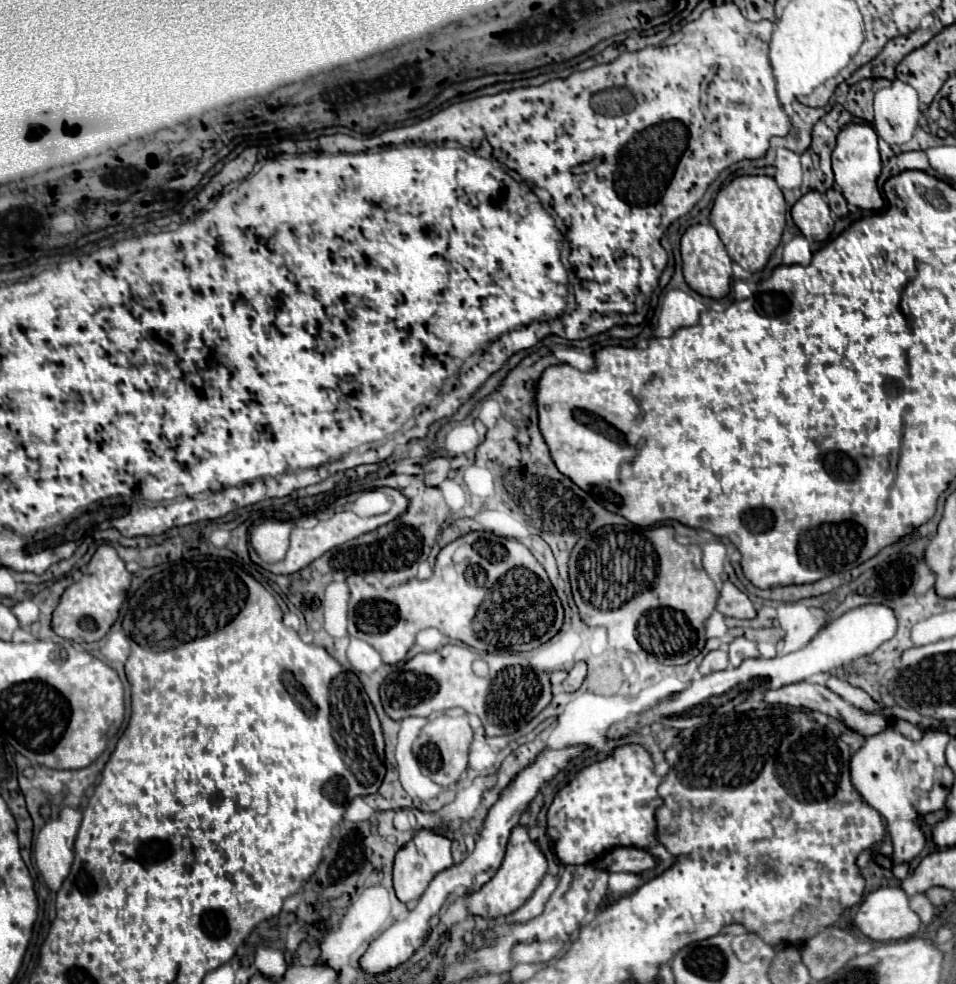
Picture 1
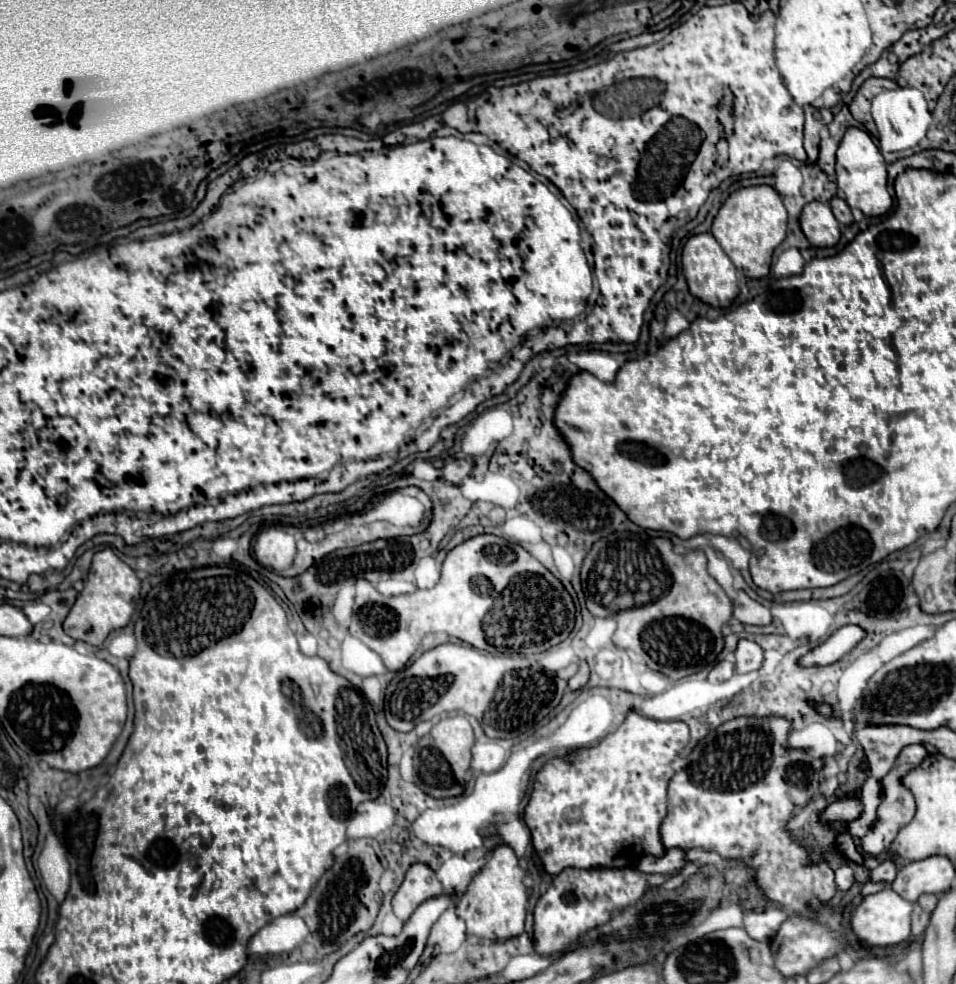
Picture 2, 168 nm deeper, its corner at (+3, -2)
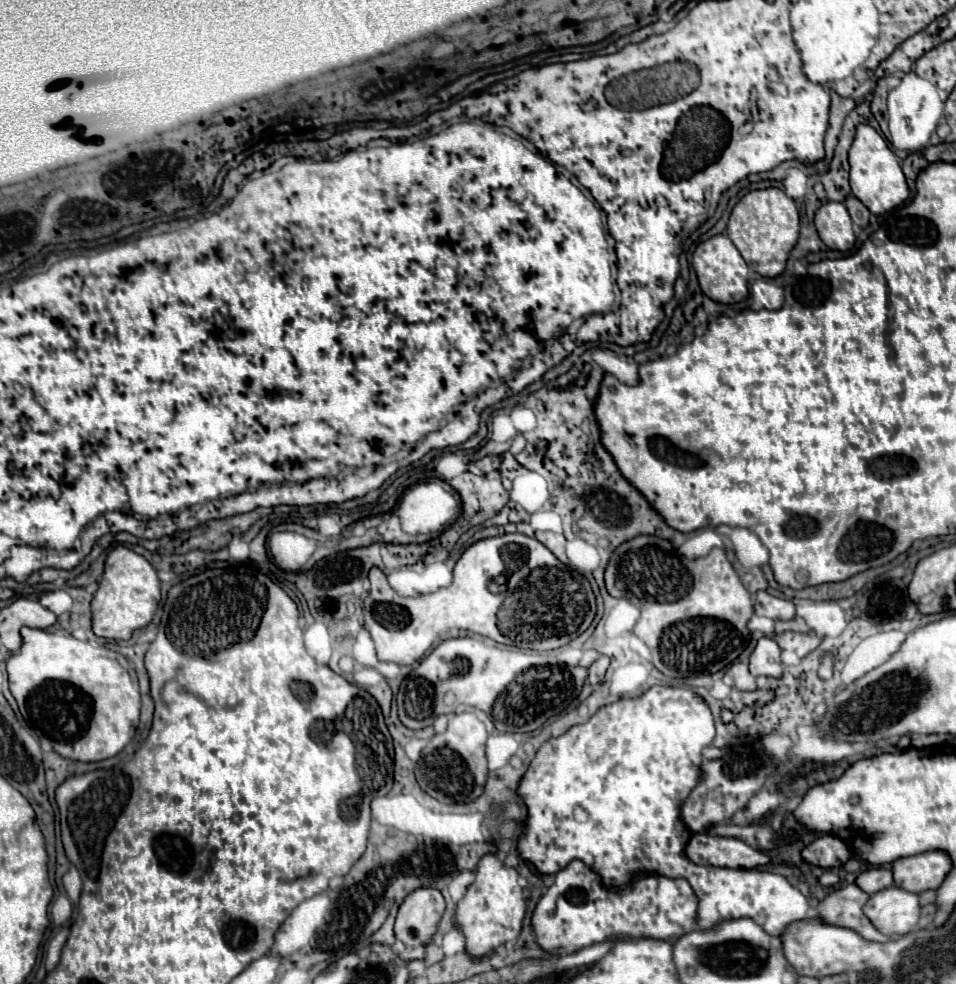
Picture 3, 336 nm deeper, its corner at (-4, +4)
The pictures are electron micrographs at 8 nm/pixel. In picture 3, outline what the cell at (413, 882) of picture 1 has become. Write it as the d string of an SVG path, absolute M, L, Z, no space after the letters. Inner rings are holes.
M416 888L410 892L398 908L396 916L396 938L406 946L426 944L442 918L444 912L444 896L438 888Z

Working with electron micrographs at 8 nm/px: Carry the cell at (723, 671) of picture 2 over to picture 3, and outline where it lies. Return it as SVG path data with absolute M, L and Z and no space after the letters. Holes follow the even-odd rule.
M734 662L724 678L722 678L728 686L734 686L738 690L754 690L756 688L756 678L748 672L748 666L744 662Z

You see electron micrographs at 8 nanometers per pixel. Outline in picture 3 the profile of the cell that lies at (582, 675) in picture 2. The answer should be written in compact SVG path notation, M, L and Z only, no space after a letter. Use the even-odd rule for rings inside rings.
M600 656L598 660L594 660L594 662L590 664L590 668L588 668L588 682L590 682L590 684L602 682L608 664L610 664L610 658L608 658L608 656Z

